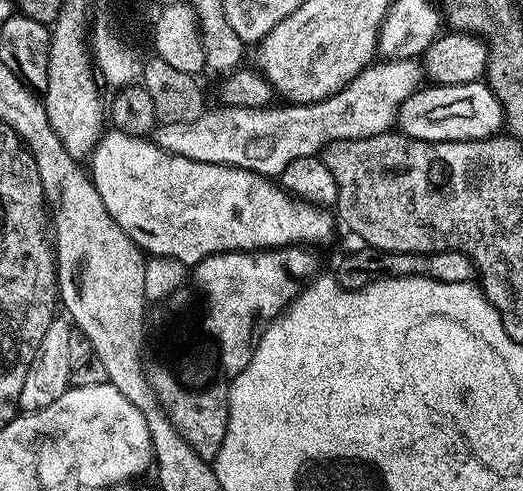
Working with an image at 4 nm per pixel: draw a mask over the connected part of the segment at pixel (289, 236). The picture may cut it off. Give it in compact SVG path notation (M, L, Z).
M115 129L105 130L104 134L100 136L95 150L90 153L90 159L92 159L90 174L93 183L96 184L98 193L102 197L102 205L106 205L110 217L114 217L116 224L136 242L137 247L152 257L172 258L187 265L195 265L208 255L214 255L221 251L262 251L265 249L283 249L297 245L309 245L308 243L328 243L336 235L338 219L329 208L321 207L314 203L305 203L304 200L289 194L280 186L279 182L273 181L267 175L259 175L241 167L227 167L221 163L203 163L202 161L187 159L181 155L171 155L168 151L162 150L154 141L149 141L144 137L133 137Z

